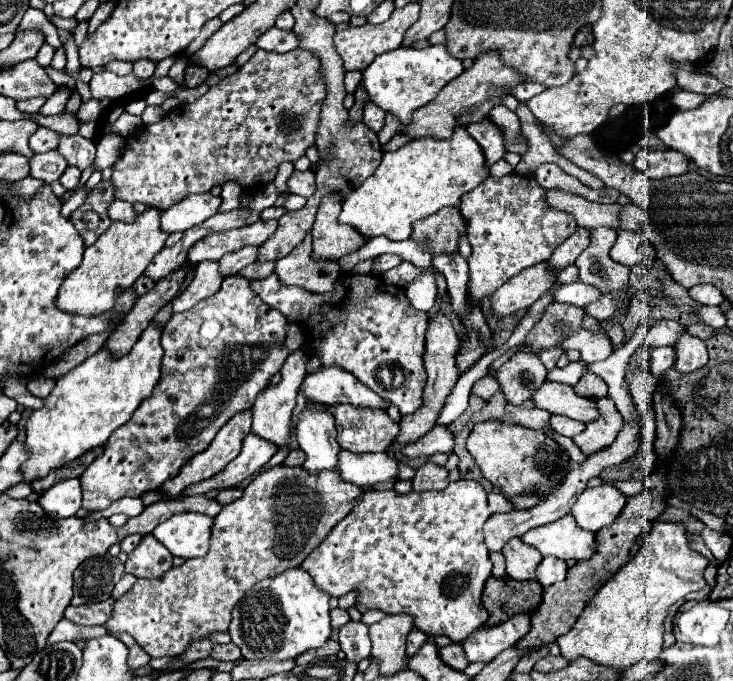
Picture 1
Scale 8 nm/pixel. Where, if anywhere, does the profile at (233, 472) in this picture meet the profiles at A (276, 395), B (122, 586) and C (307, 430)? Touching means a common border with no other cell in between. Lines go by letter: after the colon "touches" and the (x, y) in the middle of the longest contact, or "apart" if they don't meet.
A: touches (265, 439)
B: apart
C: apart

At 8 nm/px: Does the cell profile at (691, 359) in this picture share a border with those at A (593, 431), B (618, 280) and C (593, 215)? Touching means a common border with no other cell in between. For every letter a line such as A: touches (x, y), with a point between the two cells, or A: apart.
A: apart
B: apart
C: apart

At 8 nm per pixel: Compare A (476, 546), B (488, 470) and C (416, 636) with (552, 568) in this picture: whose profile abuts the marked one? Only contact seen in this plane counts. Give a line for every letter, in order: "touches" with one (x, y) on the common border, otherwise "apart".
A: apart
B: apart
C: apart

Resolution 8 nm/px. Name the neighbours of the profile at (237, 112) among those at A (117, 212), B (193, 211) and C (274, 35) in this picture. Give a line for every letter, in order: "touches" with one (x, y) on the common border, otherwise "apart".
A: touches (124, 201)
B: touches (184, 198)
C: touches (277, 52)

